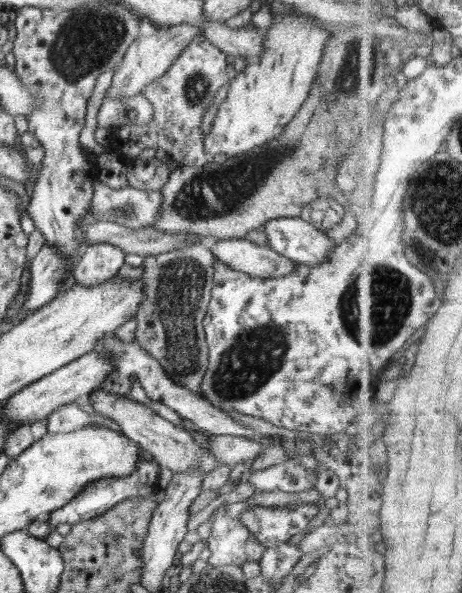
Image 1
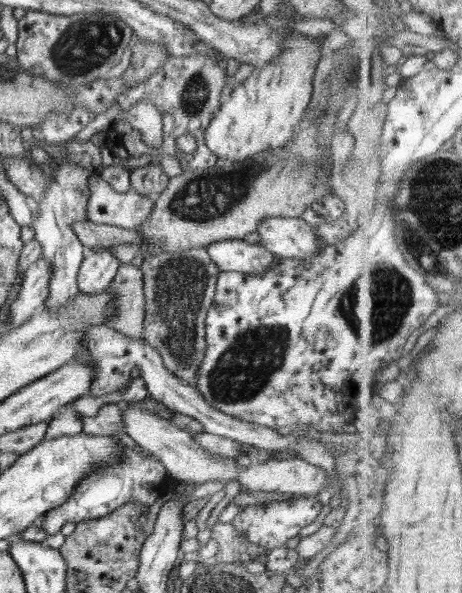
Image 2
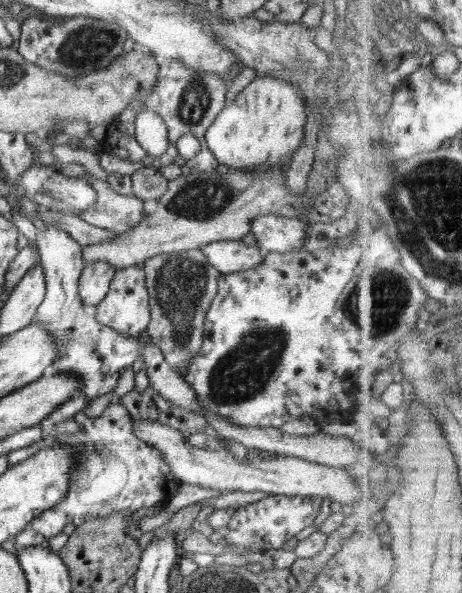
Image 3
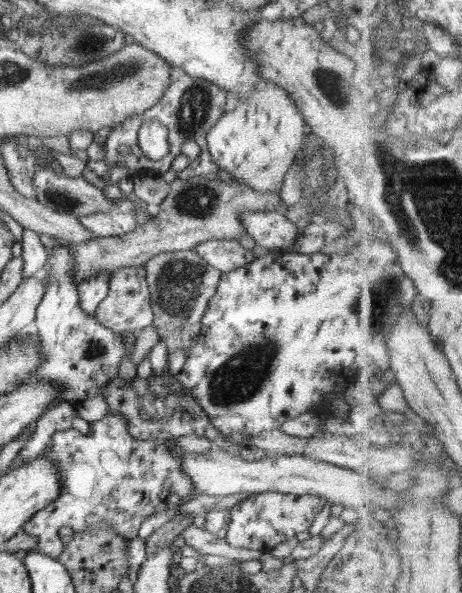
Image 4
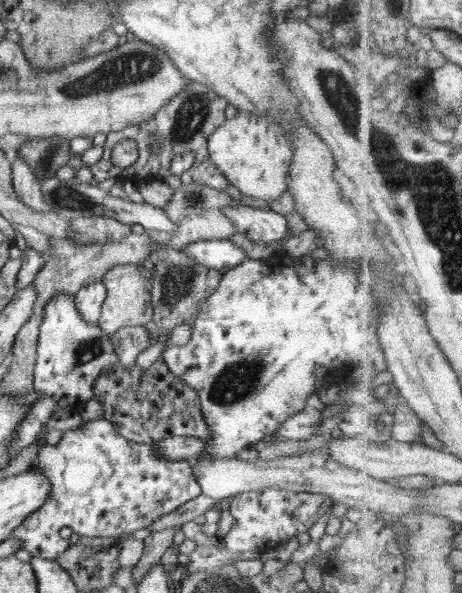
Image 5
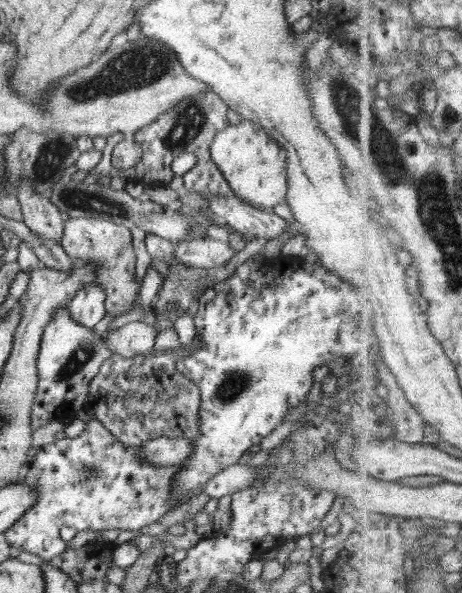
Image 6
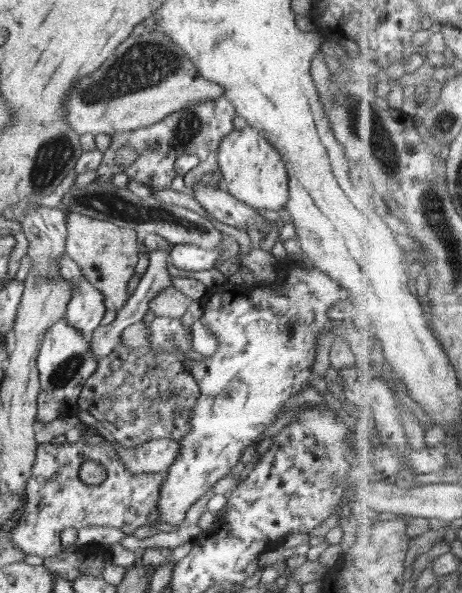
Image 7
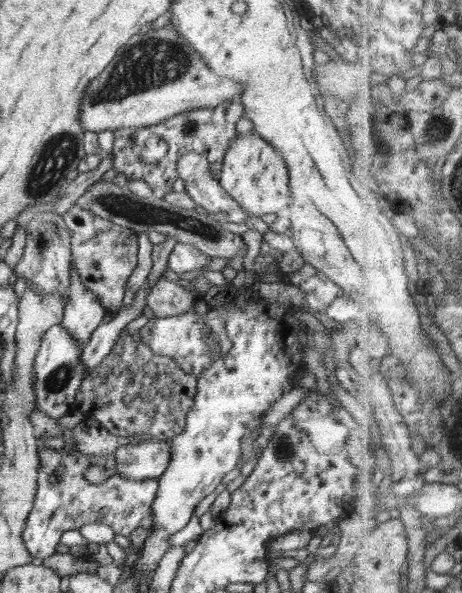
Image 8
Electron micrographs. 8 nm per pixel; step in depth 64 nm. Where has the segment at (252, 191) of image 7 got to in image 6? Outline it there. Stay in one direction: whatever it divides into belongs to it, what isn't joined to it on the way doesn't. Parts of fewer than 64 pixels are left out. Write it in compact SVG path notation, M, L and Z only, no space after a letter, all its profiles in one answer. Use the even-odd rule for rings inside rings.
M244 118L239 124L229 124L226 130L218 132L212 139L209 151L232 192L238 196L250 200L252 204L262 204L266 210L272 210L276 204L287 199L287 150L266 134L262 126Z

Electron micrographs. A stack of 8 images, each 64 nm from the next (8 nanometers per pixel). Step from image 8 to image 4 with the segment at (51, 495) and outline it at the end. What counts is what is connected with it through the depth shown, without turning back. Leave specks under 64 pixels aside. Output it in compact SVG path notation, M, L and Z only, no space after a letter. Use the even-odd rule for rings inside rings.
M107 413L101 420L78 424L71 429L56 431L52 436L52 445L46 448L42 456L56 464L61 474L62 490L60 496L52 504L34 514L23 526L22 532L34 538L39 538L38 544L32 551L38 551L52 558L59 558L64 543L59 540L58 530L62 526L70 526L74 532L83 531L87 526L106 521L113 531L127 540L138 537L140 524L152 514L168 508L171 504L179 503L195 492L193 482L184 475L179 458L168 450L159 440L142 440L134 438L127 429L127 420L123 414Z

